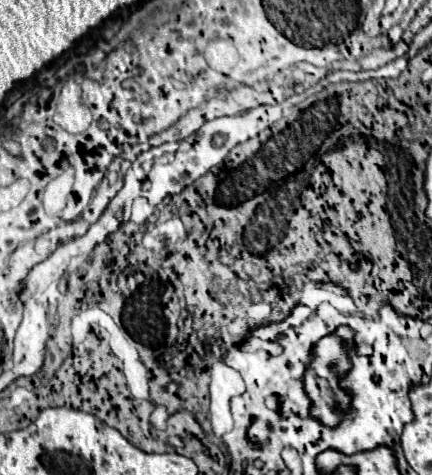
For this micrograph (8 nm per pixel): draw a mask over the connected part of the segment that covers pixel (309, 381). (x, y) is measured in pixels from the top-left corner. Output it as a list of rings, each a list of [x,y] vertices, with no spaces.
[[[338,327],[336,333],[320,339],[320,343],[316,343],[316,347],[314,347],[312,367],[304,375],[304,389],[308,391],[308,397],[312,401],[310,413],[316,415],[316,419],[320,419],[328,427],[334,427],[340,421],[344,407],[348,407],[348,403],[350,403],[350,397],[344,391],[340,391],[340,387],[338,387],[338,377],[350,369],[344,343],[352,343],[352,331],[348,331],[348,327]]]

